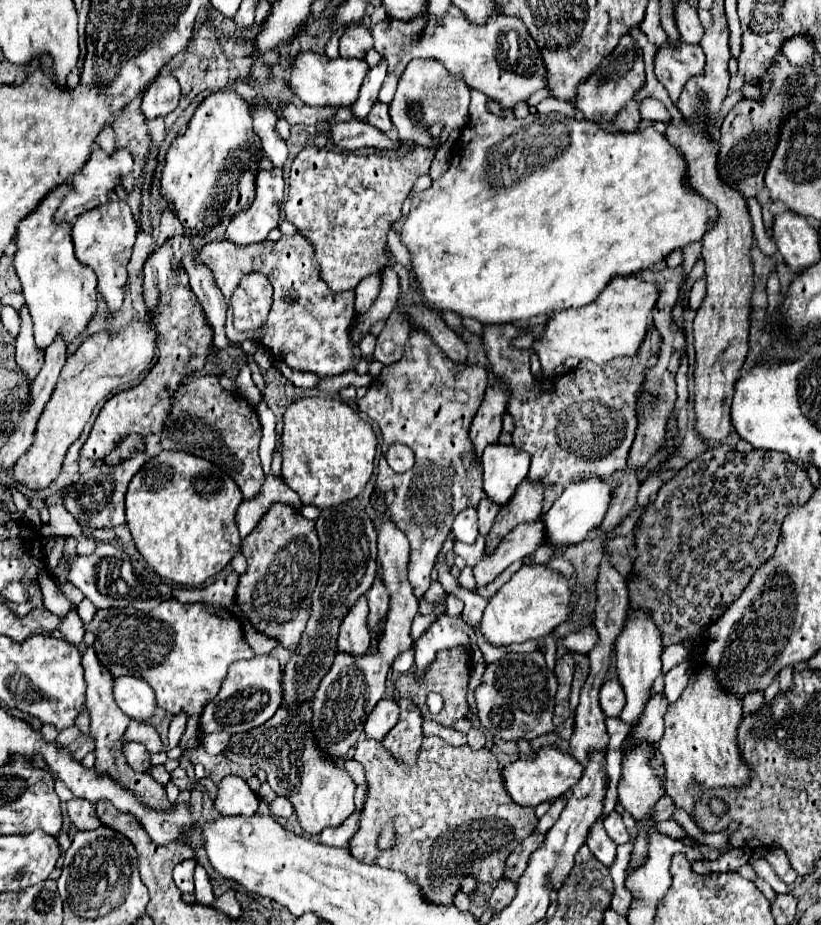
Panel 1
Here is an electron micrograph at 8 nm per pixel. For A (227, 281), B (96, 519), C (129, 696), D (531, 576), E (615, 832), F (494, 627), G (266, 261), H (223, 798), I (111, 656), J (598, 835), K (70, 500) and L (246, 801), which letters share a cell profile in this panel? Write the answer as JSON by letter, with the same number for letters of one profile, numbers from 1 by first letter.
{"A":1,"B":2,"C":3,"D":4,"E":5,"F":4,"G":1,"H":6,"I":7,"J":8,"K":2,"L":6}

